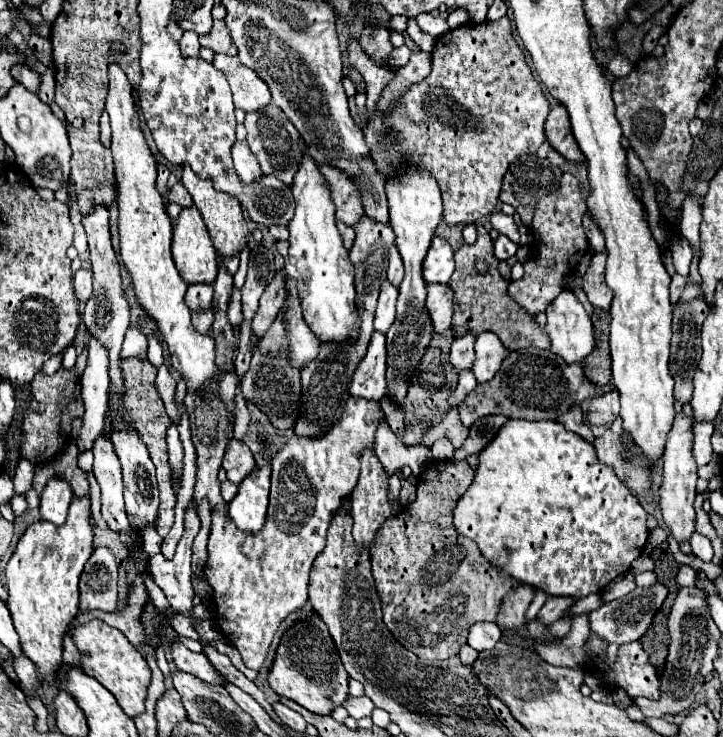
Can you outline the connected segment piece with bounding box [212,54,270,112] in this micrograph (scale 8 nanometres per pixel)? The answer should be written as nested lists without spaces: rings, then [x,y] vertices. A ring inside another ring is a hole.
[[[216,54],[212,64],[226,76],[234,94],[236,108],[242,108],[244,112],[252,112],[252,110],[262,110],[270,104],[268,86],[258,78],[254,70],[246,68],[238,60],[238,56]]]

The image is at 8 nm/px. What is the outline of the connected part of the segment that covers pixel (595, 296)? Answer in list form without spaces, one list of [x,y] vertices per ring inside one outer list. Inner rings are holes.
[[[606,250],[594,254],[590,268],[582,278],[582,290],[586,292],[592,306],[598,306],[602,310],[610,310],[610,302],[612,302],[614,292],[610,288],[606,288],[604,270],[606,270]]]

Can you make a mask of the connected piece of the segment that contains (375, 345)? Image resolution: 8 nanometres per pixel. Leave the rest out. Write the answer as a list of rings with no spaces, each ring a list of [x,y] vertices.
[[[374,332],[368,344],[368,352],[352,376],[350,394],[368,400],[380,400],[386,392],[384,374],[386,374],[386,336]]]

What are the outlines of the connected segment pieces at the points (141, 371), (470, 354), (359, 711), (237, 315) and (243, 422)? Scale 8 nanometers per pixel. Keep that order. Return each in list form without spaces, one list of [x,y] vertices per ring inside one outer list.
[[[124,358],[122,360],[122,380],[126,382],[126,398],[122,398],[122,406],[130,410],[130,422],[134,422],[134,430],[142,434],[142,442],[148,446],[148,454],[156,466],[156,478],[160,486],[160,520],[158,520],[158,534],[164,538],[172,524],[174,524],[174,506],[176,506],[176,492],[170,480],[170,466],[168,466],[168,452],[166,452],[166,430],[170,426],[170,418],[164,410],[164,402],[154,386],[156,368],[146,358]]]
[[[466,334],[462,338],[454,338],[452,352],[450,352],[450,364],[460,374],[462,370],[470,370],[474,362],[474,336]]]
[[[360,696],[360,698],[348,698],[348,700],[344,702],[344,706],[346,706],[346,710],[350,712],[350,716],[354,716],[356,720],[358,720],[358,718],[364,718],[364,716],[370,716],[372,710],[374,710],[372,700],[366,698],[366,696]]]
[[[234,288],[232,296],[230,296],[230,306],[228,306],[228,320],[234,328],[238,328],[238,324],[242,322],[242,306],[240,306],[240,290]]]
[[[238,385],[236,396],[236,419],[234,421],[233,438],[235,440],[242,440],[250,422],[250,415],[247,408],[246,401],[242,396],[240,385]]]

